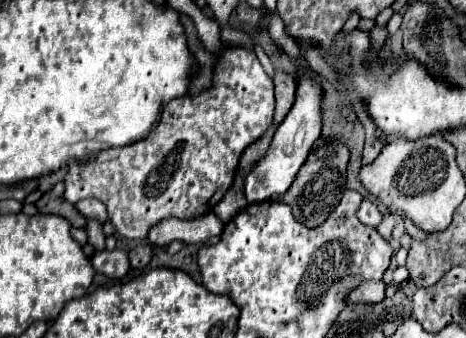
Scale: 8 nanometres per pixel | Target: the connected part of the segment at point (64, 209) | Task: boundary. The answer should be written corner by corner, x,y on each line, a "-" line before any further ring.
58,182
34,206
38,208
38,212
58,214
58,216
66,218
74,228
84,228
84,224
86,224
84,216
74,208
74,204
66,202
66,198
64,198
64,182

